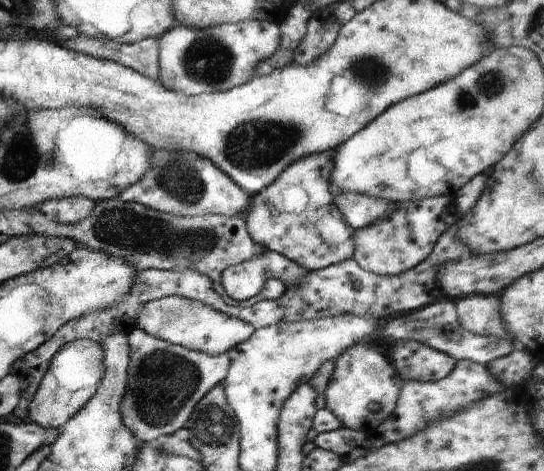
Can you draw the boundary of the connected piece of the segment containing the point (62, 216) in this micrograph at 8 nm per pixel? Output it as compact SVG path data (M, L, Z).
M72 196L69 198L53 199L51 202L43 203L37 209L46 218L54 219L61 224L77 224L90 215L96 205L94 200L84 196Z

